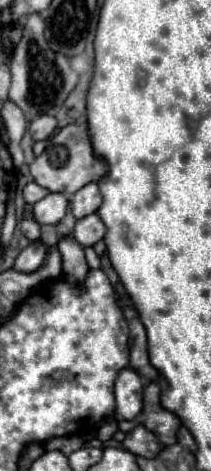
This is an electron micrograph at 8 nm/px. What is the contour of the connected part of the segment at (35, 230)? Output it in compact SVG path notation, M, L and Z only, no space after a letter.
M21 220L19 228L29 240L39 240L41 238L41 230L39 230L39 224L35 220Z

